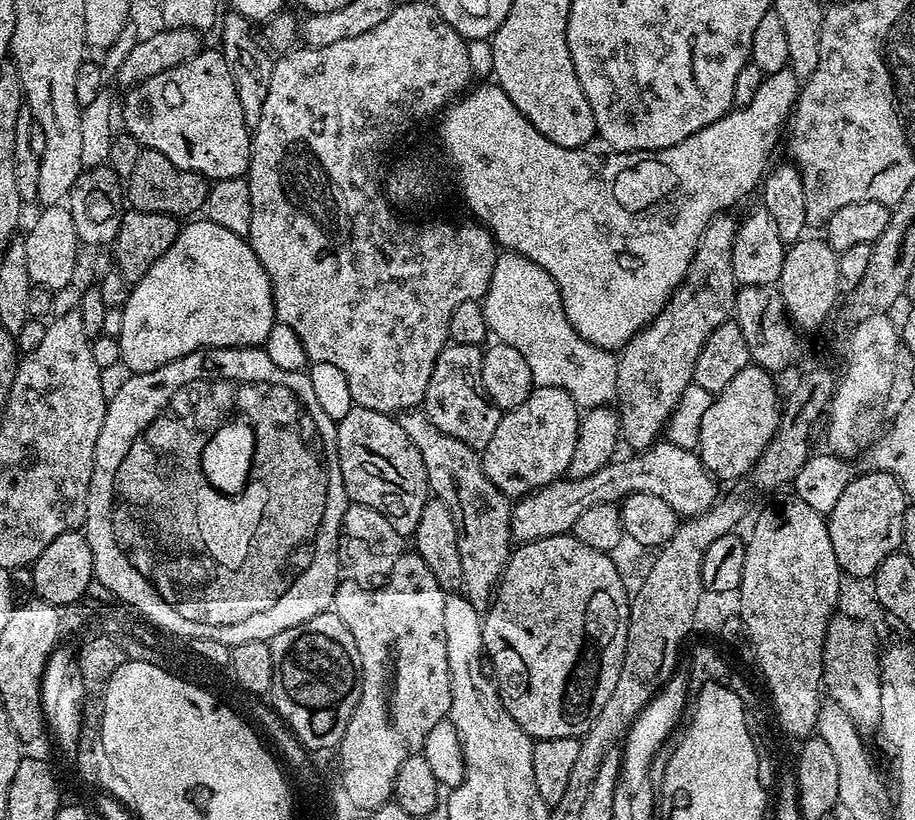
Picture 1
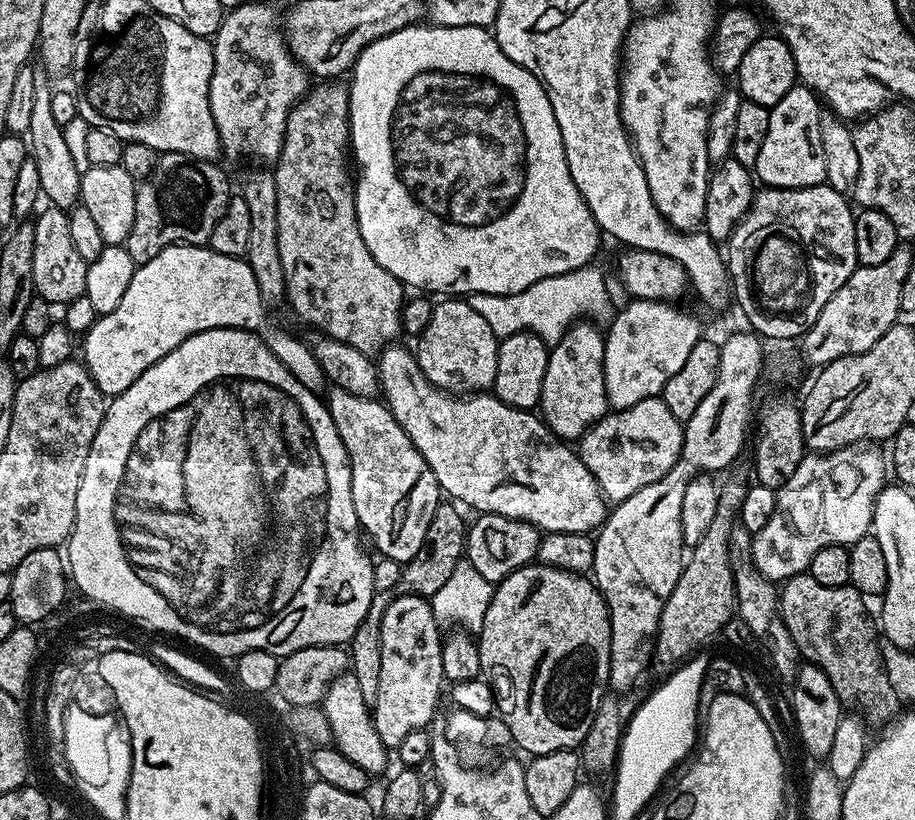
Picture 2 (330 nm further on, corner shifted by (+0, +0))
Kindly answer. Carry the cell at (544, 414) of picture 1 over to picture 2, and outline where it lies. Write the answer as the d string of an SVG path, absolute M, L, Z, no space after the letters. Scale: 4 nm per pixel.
M592 322L573 324L561 340L551 345L548 353L538 412L549 430L565 442L579 441L610 411L604 386L605 333L595 327L599 328Z

